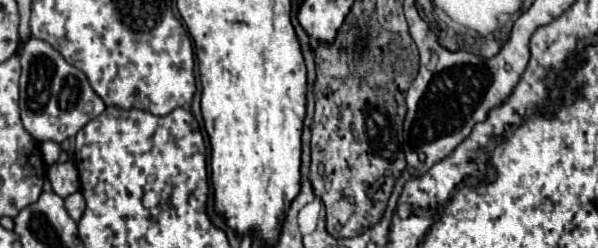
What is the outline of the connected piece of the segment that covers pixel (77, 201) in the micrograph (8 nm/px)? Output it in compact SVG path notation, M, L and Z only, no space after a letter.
M81 192L71 194L69 198L65 198L65 208L67 208L69 216L71 216L75 222L79 222L81 216L83 216L83 210L85 210L85 198L81 196Z

